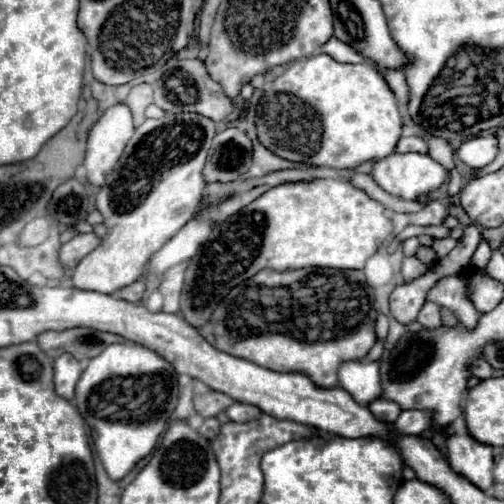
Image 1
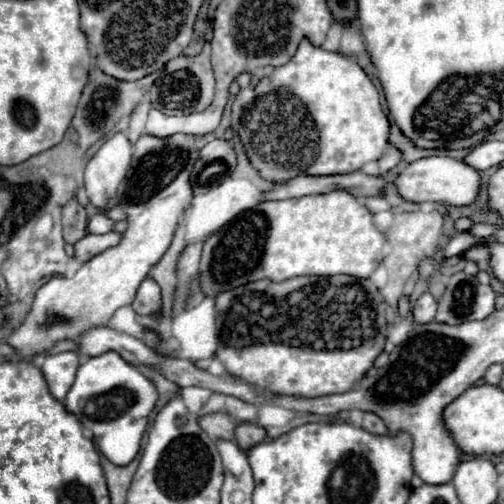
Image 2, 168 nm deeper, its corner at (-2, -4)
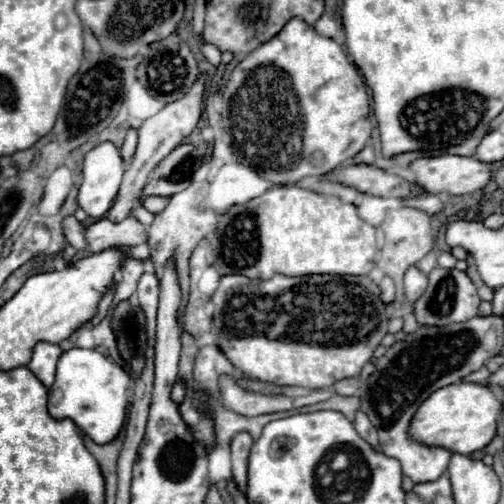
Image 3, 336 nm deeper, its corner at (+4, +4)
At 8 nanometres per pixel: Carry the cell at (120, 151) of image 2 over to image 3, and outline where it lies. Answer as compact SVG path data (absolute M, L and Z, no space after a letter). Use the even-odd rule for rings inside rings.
M103 142L87 152L83 164L83 184L77 196L77 204L87 212L87 216L99 220L109 212L123 172L123 160L111 142Z

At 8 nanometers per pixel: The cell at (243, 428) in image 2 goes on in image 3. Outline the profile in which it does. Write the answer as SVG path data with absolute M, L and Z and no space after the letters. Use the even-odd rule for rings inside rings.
M241 432L233 438L231 442L231 464L233 464L233 482L235 486L245 492L245 480L247 480L247 458L249 458L249 448L253 440L249 434Z

